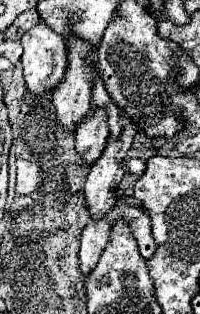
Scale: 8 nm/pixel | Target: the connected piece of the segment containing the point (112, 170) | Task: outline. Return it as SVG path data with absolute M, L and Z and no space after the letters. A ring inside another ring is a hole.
M119 110L119 114L121 114L121 124L123 124L123 138L109 136L103 154L91 166L85 188L83 188L93 220L103 218L115 204L117 186L123 178L123 160L127 158L127 150L131 148L133 136L137 132L131 126L131 118L127 118L123 110Z

